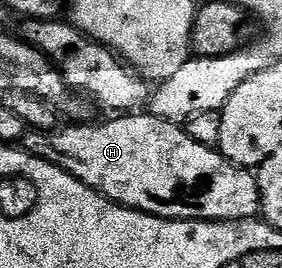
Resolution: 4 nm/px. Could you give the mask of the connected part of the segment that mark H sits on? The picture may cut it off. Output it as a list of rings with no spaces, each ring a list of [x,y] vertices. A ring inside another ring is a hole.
[[[124,113],[112,117],[109,123],[84,123],[81,127],[64,127],[54,131],[25,130],[23,150],[42,161],[61,167],[90,189],[122,207],[132,207],[147,215],[163,219],[206,219],[235,223],[241,219],[256,219],[260,215],[260,190],[255,174],[224,158],[219,150],[198,145],[183,126],[159,119],[151,113]]]

